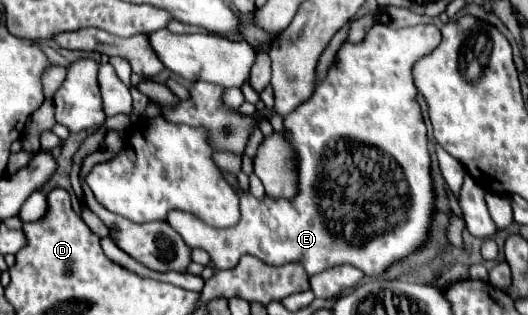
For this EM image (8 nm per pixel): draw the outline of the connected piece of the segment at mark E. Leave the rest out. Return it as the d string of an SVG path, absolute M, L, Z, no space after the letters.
M382 23L372 25L360 43L344 43L338 49L338 65L332 65L314 95L284 119L284 133L296 147L300 161L298 195L292 201L264 197L260 203L250 193L240 193L242 217L228 229L210 227L182 211L172 211L168 223L184 237L186 245L206 249L216 269L232 269L248 253L268 265L296 261L310 275L348 263L366 275L380 277L394 263L418 253L430 241L436 193L426 125L416 103L410 69L416 59L430 53L438 43L440 29L436 25L392 29Z

